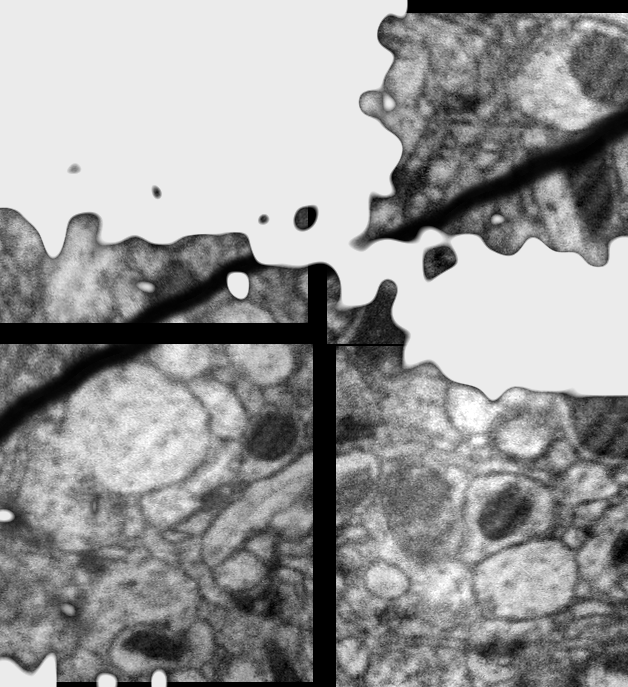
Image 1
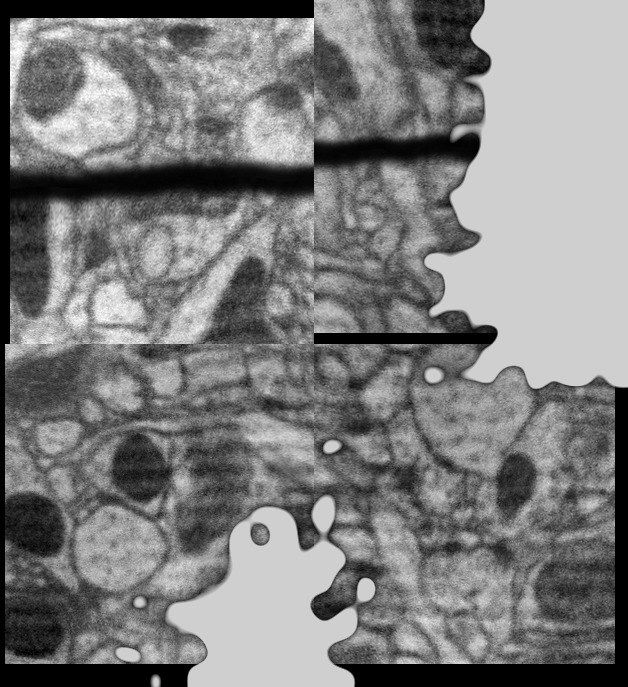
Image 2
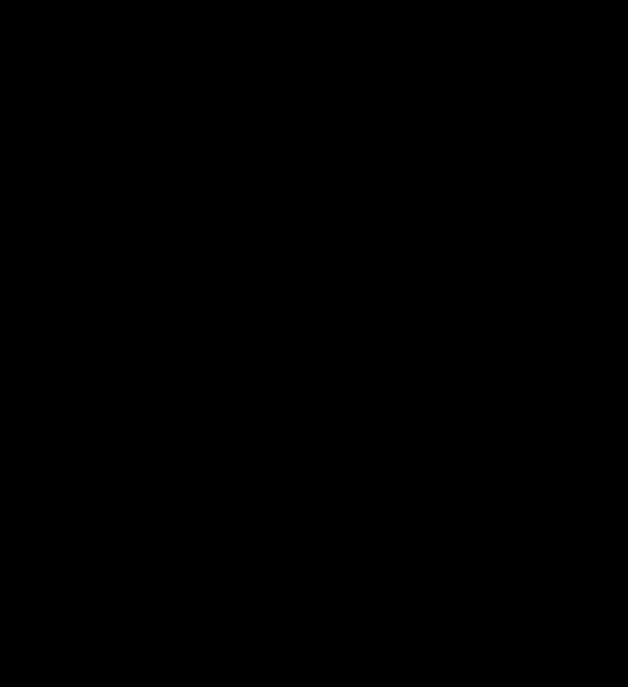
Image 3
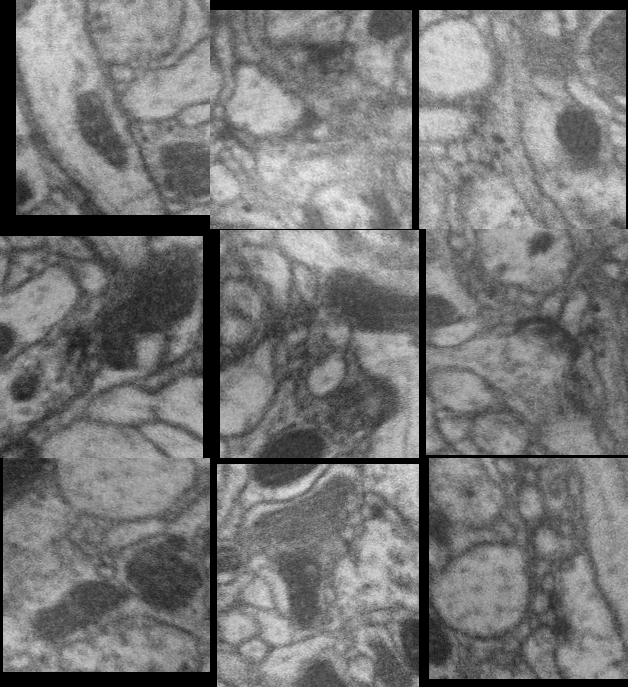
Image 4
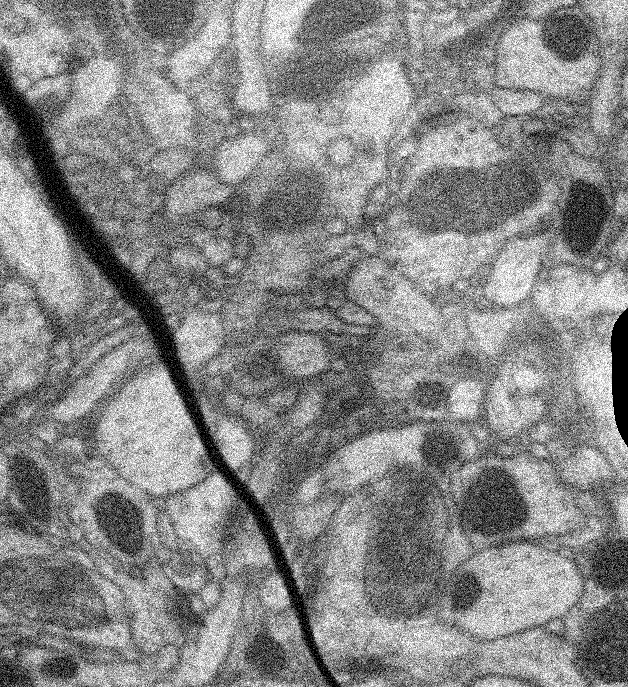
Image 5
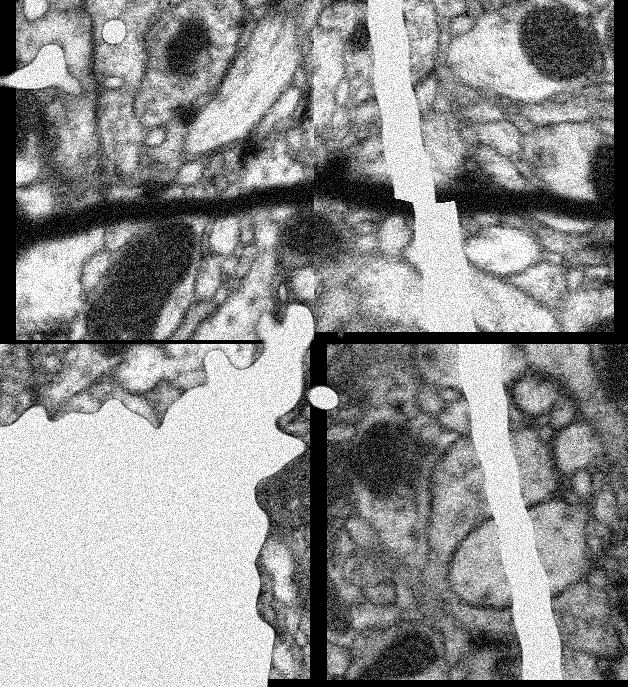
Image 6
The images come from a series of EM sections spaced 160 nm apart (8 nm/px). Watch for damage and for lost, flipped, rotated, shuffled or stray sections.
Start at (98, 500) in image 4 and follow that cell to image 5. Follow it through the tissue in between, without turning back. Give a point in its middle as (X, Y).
(166, 428)

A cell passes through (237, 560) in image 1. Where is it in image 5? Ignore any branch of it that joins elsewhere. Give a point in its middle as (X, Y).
(276, 592)

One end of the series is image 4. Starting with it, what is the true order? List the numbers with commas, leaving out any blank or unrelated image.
4, 6, 1, 2, 5

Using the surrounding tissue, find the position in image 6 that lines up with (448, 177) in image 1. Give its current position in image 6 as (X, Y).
(367, 163)

